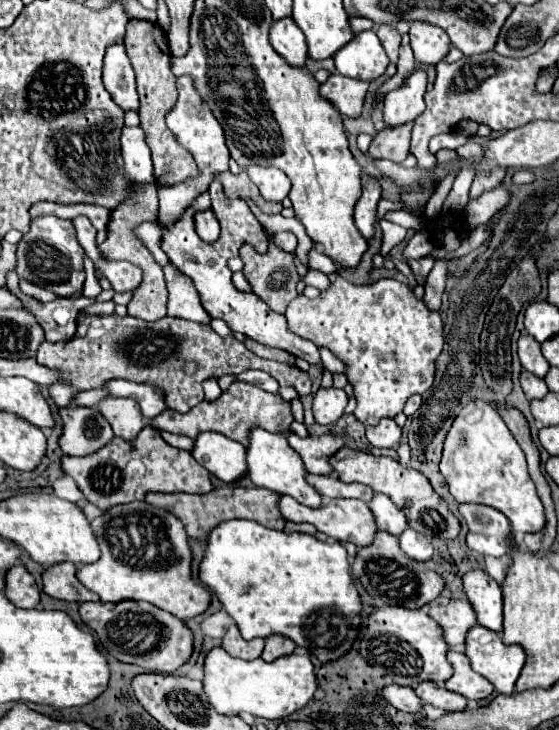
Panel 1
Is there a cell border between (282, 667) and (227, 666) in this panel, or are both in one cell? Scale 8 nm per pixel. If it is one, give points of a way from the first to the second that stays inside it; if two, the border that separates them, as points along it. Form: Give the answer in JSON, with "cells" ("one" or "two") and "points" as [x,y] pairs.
{"cells":"one","points":[[271,680]]}

